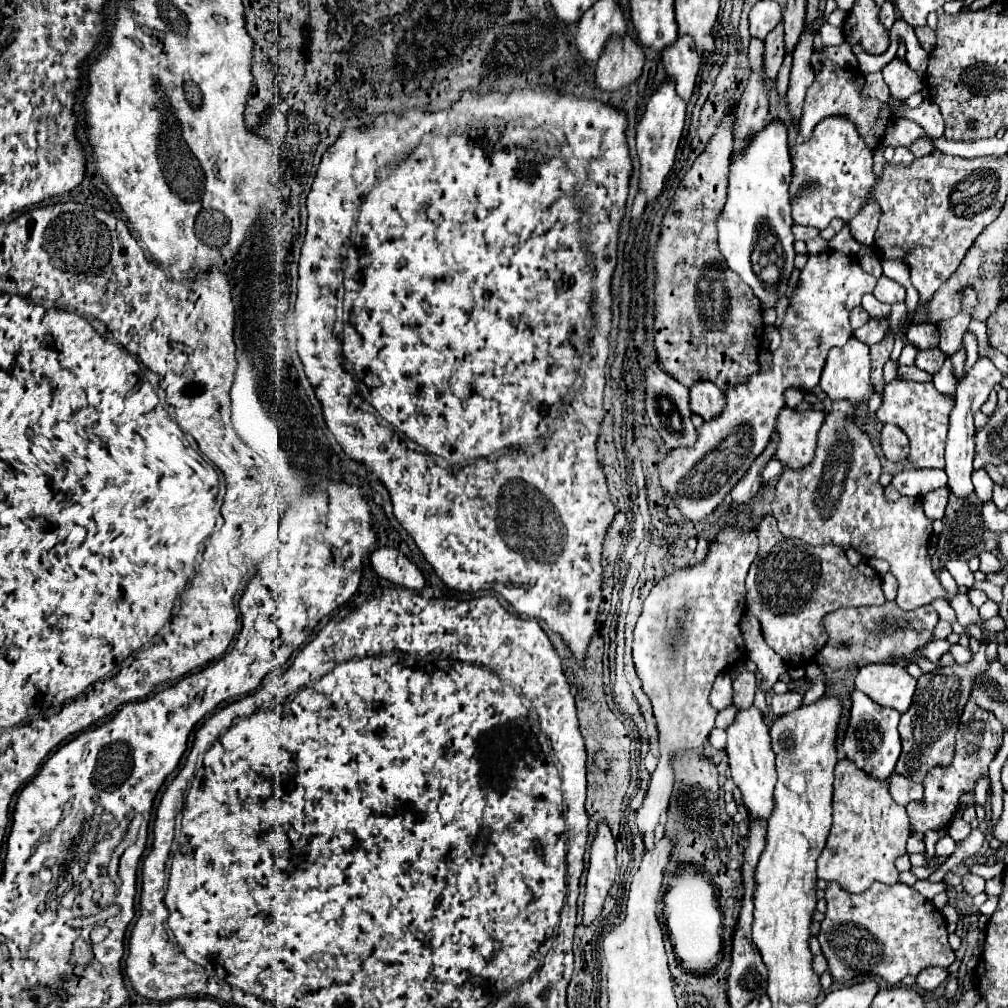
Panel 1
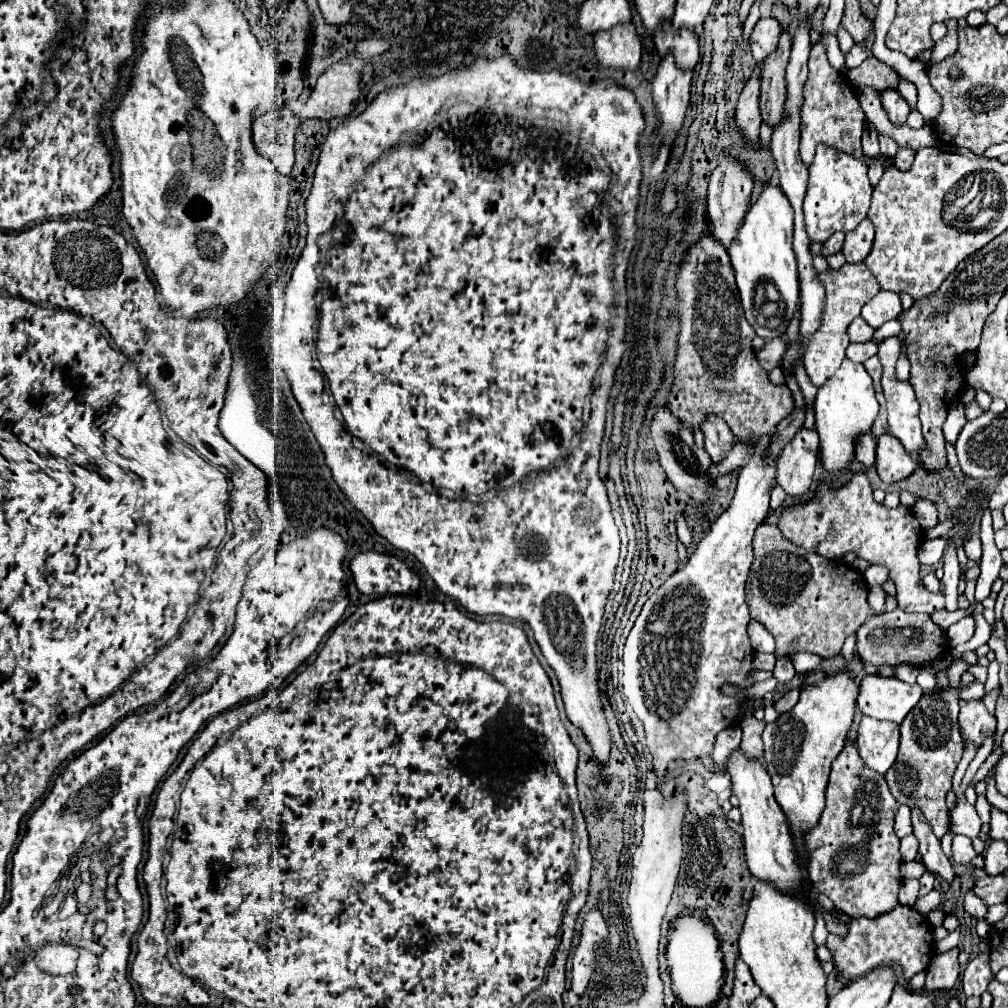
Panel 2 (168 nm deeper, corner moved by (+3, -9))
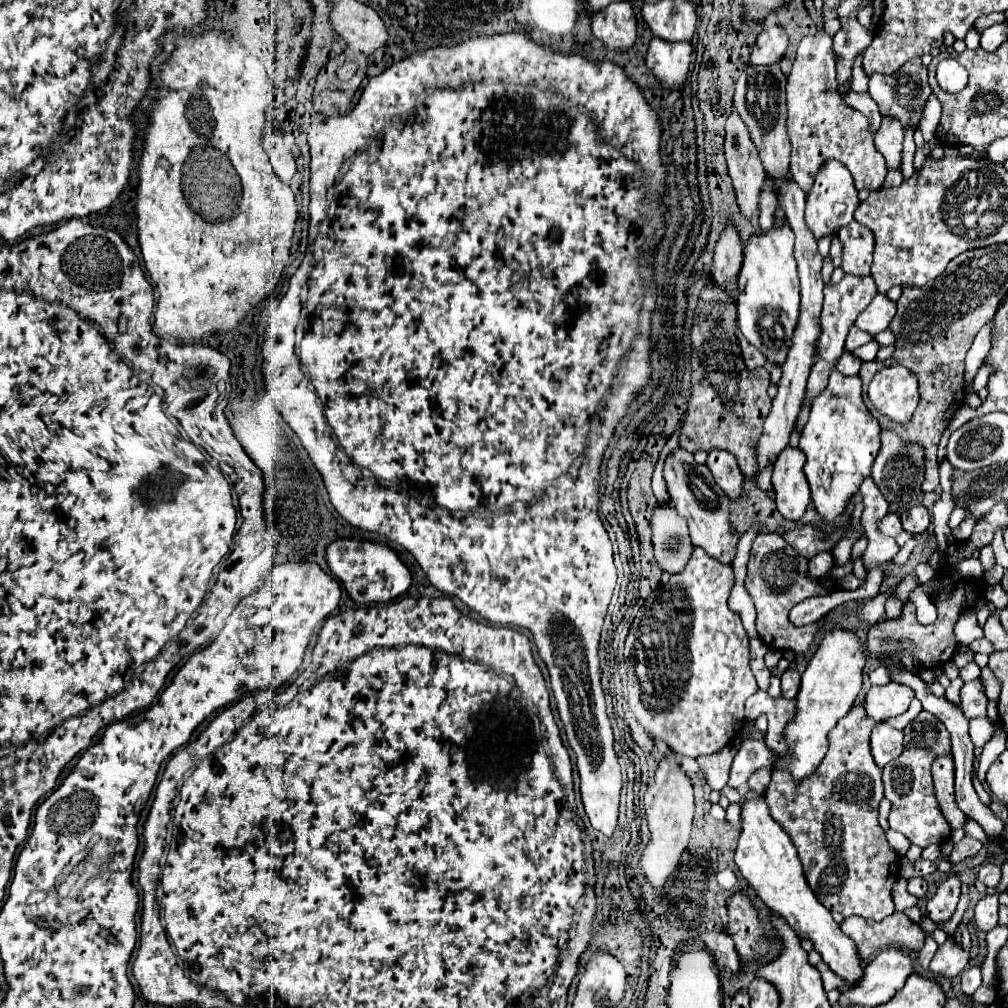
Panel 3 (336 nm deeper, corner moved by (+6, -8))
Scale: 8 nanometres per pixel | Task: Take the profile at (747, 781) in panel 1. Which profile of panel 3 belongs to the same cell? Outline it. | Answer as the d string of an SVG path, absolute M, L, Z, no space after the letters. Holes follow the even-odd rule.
M763 796L743 800L741 838L735 852L735 864L741 870L743 878L749 882L749 886L757 892L757 896L771 908L771 912L783 916L799 938L809 938L815 944L815 950L823 956L823 962L837 976L851 984L861 978L863 962L857 956L855 942L841 932L839 924L831 918L831 912L821 906L821 902L809 890L809 884L803 876L801 860L797 858L797 850L789 834L785 834L785 830L781 830L781 826L773 822Z

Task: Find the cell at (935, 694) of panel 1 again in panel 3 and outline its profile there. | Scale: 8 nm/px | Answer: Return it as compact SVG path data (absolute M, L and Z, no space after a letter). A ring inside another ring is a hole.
M921 712L905 730L905 748L901 756L889 762L883 768L883 784L885 784L885 798L891 800L893 808L889 814L889 826L917 844L927 848L929 844L943 844L949 840L949 824L937 806L937 798L933 794L933 776L931 766L933 760L941 754L951 754L951 738L945 730L943 722L937 722L933 714Z

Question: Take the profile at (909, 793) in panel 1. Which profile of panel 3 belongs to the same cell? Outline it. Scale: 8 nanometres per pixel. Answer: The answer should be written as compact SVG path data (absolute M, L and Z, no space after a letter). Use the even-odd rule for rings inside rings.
M957 876L939 884L935 896L927 900L927 916L933 922L945 922L953 916L961 894L961 880Z

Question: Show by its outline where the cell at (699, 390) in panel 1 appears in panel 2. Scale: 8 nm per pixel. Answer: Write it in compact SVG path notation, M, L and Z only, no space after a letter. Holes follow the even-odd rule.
M708 417L704 427L702 427L702 433L706 437L704 449L712 457L712 463L716 463L716 465L722 463L726 459L726 455L732 451L734 443L736 443L732 431L728 431L728 427L726 427L726 423L722 419Z

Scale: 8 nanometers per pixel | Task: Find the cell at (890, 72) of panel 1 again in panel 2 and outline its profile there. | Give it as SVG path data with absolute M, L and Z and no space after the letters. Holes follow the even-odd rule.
M882 91L882 105L894 125L906 125L906 117L910 113L910 107L898 91Z

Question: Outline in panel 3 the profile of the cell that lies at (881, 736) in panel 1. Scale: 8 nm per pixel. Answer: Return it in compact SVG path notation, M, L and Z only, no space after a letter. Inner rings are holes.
M879 722L871 732L871 754L879 768L889 764L903 752L903 732L889 726L887 722Z

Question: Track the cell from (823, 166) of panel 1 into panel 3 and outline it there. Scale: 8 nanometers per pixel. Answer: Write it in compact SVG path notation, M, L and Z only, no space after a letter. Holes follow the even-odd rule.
M837 160L823 162L821 170L817 172L817 178L807 194L805 222L807 222L809 230L815 234L815 238L835 234L841 226L847 226L855 220L853 216L855 216L859 202L861 200L857 196L857 188L853 186L853 176L849 174L849 170L845 170L845 166L841 166L841 162L837 162Z

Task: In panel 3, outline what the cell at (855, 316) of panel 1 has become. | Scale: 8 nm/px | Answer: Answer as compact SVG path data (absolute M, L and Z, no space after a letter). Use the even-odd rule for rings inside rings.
M853 326L853 328L849 330L849 334L847 334L847 342L845 342L845 348L853 352L853 350L855 350L855 348L859 348L861 344L867 344L871 338L873 338L871 334L865 334L863 330L859 330L857 326Z

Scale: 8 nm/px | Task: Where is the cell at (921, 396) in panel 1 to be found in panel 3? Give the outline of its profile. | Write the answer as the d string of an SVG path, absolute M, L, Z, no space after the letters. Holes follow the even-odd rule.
M901 365L885 366L869 384L869 400L893 422L909 422L917 404L917 376Z

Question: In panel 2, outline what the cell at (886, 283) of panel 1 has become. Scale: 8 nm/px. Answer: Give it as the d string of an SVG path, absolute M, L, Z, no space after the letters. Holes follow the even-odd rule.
M878 291L864 307L862 307L862 319L878 329L882 323L896 319L898 313L902 311L902 303L898 293L890 293L890 291Z

